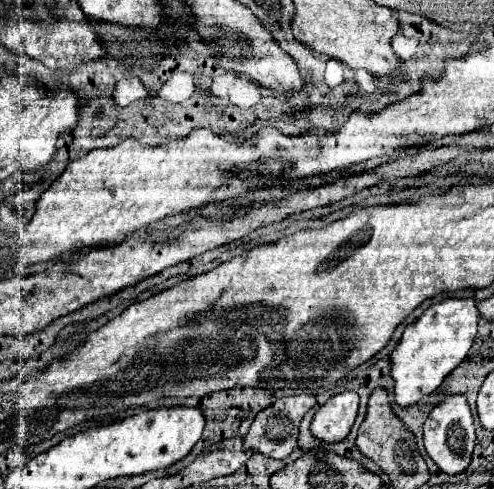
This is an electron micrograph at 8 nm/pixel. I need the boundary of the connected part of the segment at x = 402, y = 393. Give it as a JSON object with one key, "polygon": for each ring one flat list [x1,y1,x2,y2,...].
{"polygon":[[447,297,431,305,415,323,407,325,401,341,391,353,391,377,395,381,395,401,401,407,419,403,427,393,433,393,445,375,449,375,467,355,477,333,477,305,471,297]]}

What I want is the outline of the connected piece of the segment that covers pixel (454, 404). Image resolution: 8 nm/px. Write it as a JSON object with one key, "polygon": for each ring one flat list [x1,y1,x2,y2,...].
{"polygon":[[445,395,445,399,433,407,425,421,425,449,437,467,445,473,461,473,471,461,471,451,475,445,475,425,469,403,465,395]]}

